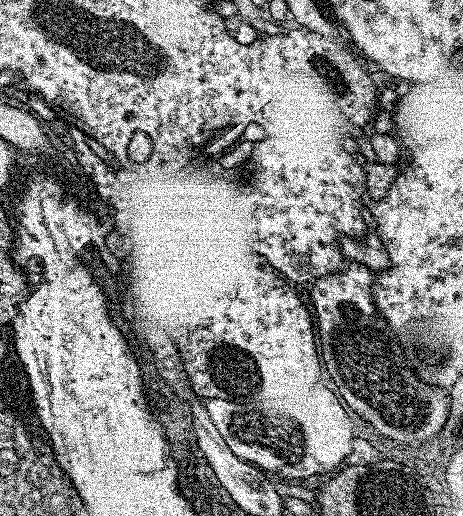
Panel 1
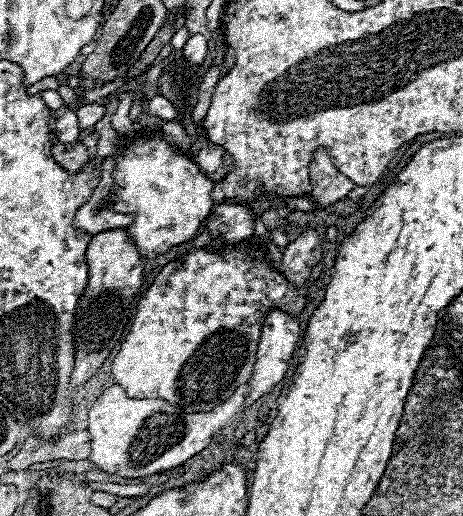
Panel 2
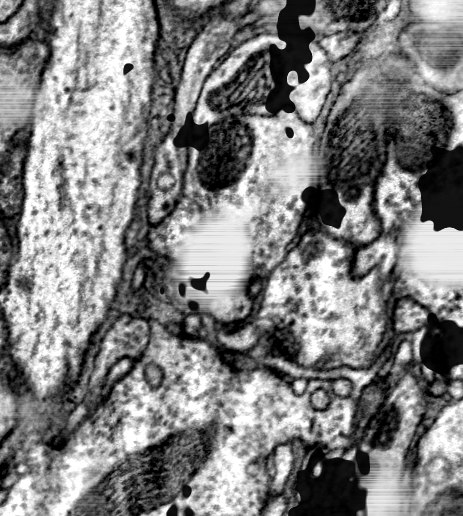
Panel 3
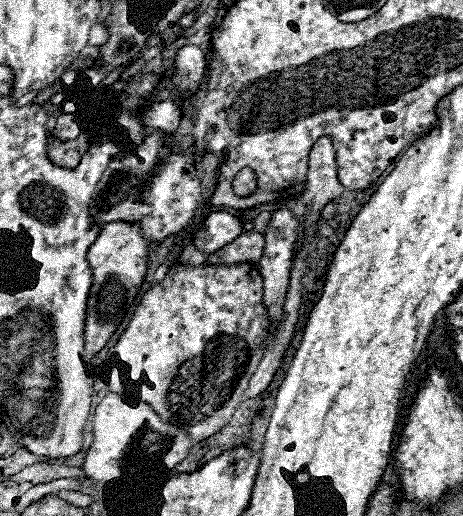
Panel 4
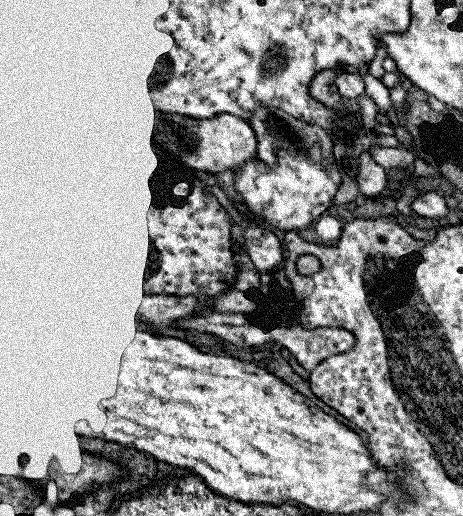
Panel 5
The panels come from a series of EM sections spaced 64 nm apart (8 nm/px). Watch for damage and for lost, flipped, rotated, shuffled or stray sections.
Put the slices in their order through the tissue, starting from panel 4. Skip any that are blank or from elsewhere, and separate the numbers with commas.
4, 5, 2, 3, 1

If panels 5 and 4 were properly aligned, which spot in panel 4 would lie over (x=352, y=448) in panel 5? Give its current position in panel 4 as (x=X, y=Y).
(x=430, y=152)

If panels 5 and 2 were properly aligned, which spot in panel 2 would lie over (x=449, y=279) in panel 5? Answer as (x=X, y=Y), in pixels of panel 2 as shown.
(x=268, y=43)

